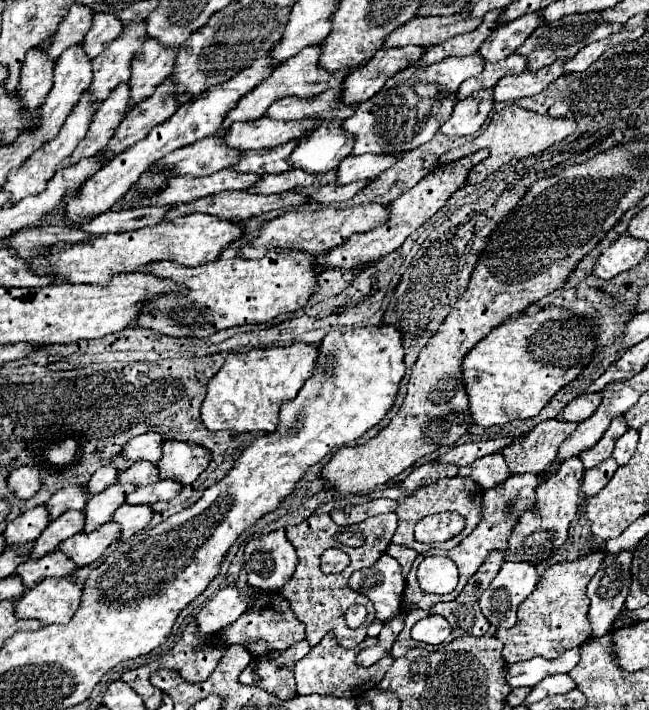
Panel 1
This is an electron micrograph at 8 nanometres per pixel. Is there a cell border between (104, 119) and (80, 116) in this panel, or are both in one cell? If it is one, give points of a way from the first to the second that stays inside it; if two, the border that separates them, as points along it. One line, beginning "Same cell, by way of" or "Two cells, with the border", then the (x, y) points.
Two cells, with the border (58, 167), (63, 160), (66, 160), (73, 154), (77, 144), (87, 135), (91, 120), (95, 112), (98, 112), (100, 103)

